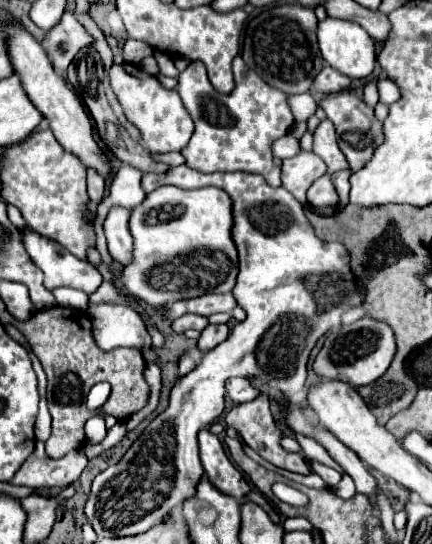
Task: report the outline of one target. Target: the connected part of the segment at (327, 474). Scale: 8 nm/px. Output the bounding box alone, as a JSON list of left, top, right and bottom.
[310,463,342,487]

